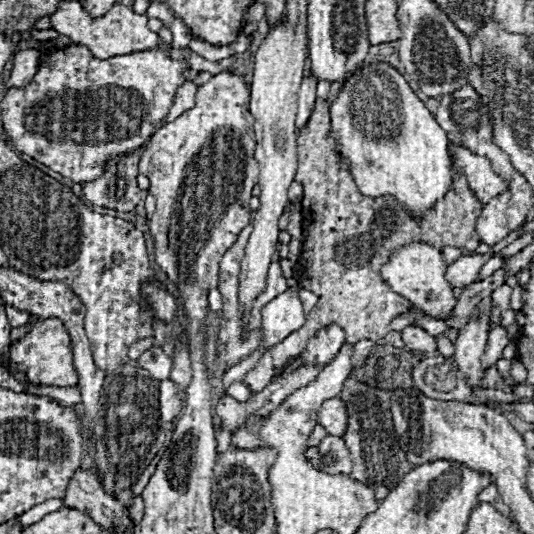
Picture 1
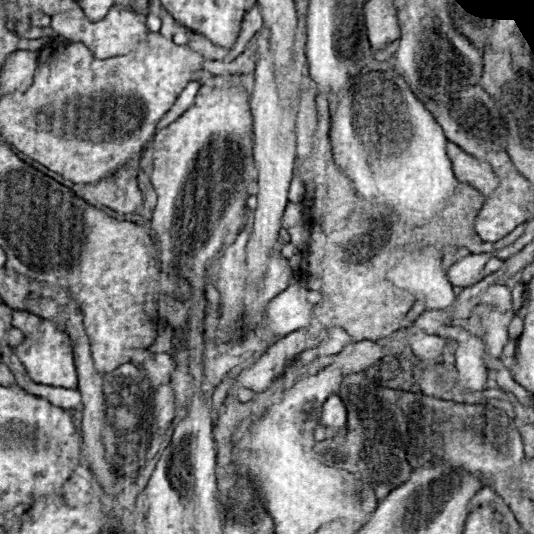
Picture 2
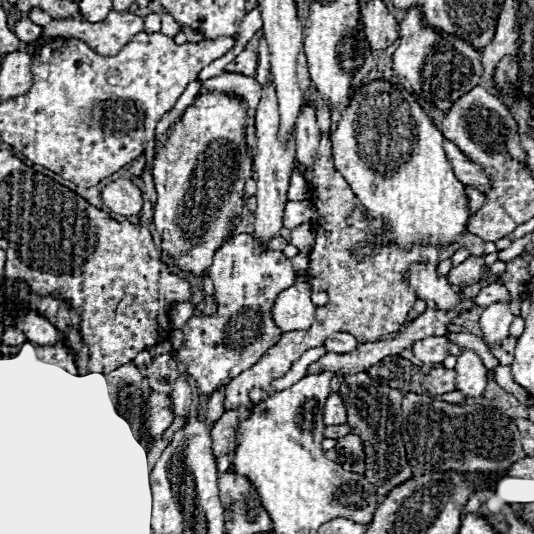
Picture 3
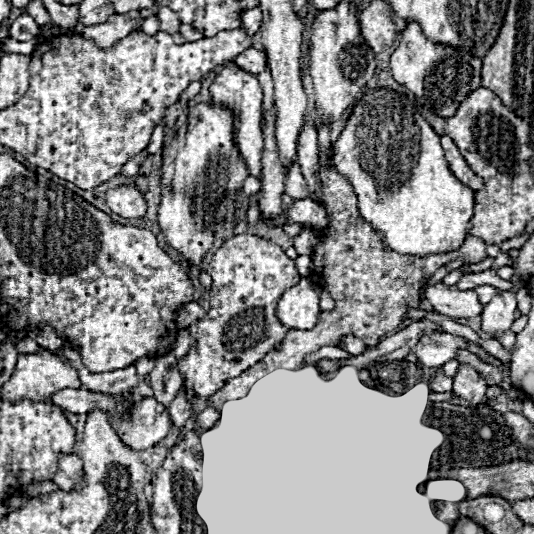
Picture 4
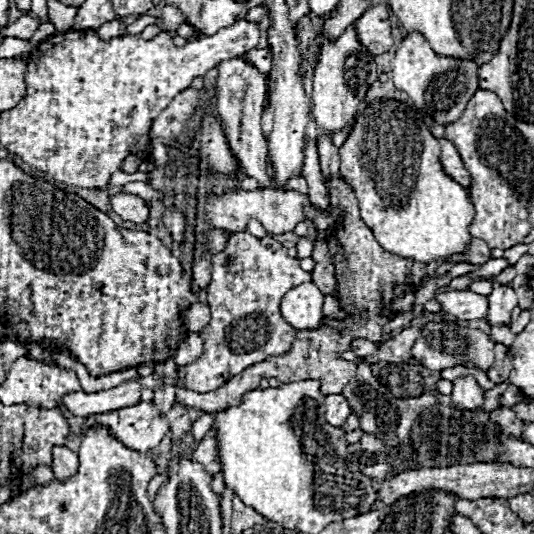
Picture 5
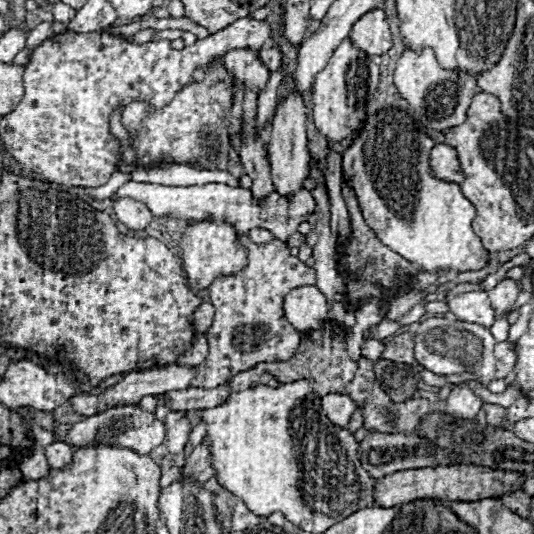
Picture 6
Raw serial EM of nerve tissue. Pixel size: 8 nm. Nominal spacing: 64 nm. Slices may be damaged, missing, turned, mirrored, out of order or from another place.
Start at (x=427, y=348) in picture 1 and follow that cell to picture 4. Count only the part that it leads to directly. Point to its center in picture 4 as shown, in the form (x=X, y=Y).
(x=435, y=350)

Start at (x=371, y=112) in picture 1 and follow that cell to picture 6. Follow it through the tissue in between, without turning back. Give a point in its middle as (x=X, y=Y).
(x=426, y=221)

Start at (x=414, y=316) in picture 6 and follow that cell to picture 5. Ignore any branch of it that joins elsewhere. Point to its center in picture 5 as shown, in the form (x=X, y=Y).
(x=426, y=293)

